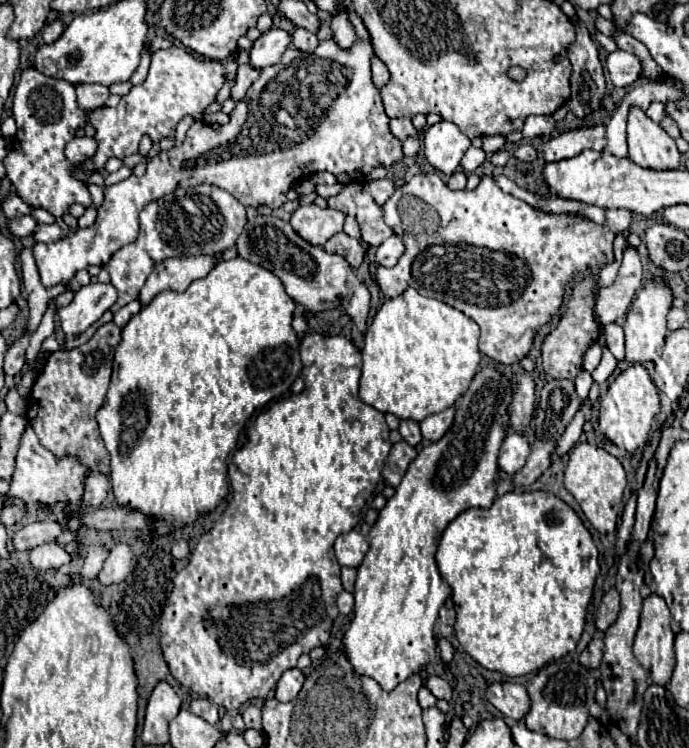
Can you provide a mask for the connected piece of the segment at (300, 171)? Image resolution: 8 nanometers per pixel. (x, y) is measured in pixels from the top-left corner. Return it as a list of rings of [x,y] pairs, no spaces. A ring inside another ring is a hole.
[[[332,39],[322,41],[314,53],[288,47],[282,61],[262,71],[250,85],[226,125],[210,127],[194,123],[182,145],[162,151],[148,161],[142,177],[130,175],[116,185],[104,187],[106,197],[94,225],[52,243],[36,243],[34,257],[42,285],[50,289],[58,283],[68,283],[80,269],[90,265],[104,267],[118,247],[138,237],[138,213],[146,203],[168,195],[176,187],[212,183],[230,191],[244,205],[258,207],[264,203],[278,209],[286,201],[288,189],[302,177],[318,171],[330,171],[334,175],[350,171],[370,173],[374,167],[390,167],[400,161],[402,143],[388,129],[388,115],[370,77],[372,53],[372,45],[362,39],[350,51],[338,49]],[[284,69],[292,69],[292,73],[284,73]],[[280,77],[286,77],[284,113],[282,107],[272,109],[270,99],[272,89],[280,89]],[[284,127],[298,135],[284,135]],[[302,127],[312,127],[312,135],[300,139]]]

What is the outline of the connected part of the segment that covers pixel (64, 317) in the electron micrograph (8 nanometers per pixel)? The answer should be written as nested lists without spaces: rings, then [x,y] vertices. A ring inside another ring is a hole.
[[[90,283],[82,287],[70,305],[58,309],[66,335],[80,335],[92,327],[118,301],[118,291],[112,283]]]

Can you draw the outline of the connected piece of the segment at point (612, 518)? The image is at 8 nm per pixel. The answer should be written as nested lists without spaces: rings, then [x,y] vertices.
[[[576,443],[570,451],[570,461],[564,471],[564,487],[580,503],[586,519],[600,531],[600,535],[616,531],[618,515],[621,515],[624,508],[626,483],[628,481],[622,463],[608,451],[590,443]]]

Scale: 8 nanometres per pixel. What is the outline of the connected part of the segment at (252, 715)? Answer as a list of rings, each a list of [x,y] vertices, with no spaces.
[[[248,705],[242,711],[242,717],[244,717],[246,727],[250,727],[250,729],[260,729],[262,727],[262,715],[260,715],[260,709],[256,705]]]

